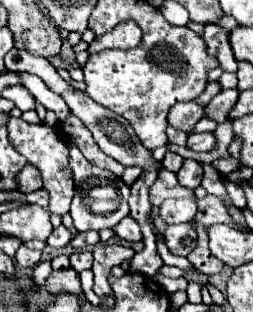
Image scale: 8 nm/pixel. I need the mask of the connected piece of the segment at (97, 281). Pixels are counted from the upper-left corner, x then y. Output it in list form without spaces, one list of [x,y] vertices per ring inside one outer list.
[[[121,244],[95,246],[92,271],[94,273],[93,290],[97,296],[111,294],[111,288],[107,284],[107,276],[109,276],[111,266],[119,266],[123,262],[129,262],[133,256],[135,256],[135,250],[129,246],[121,246]]]

